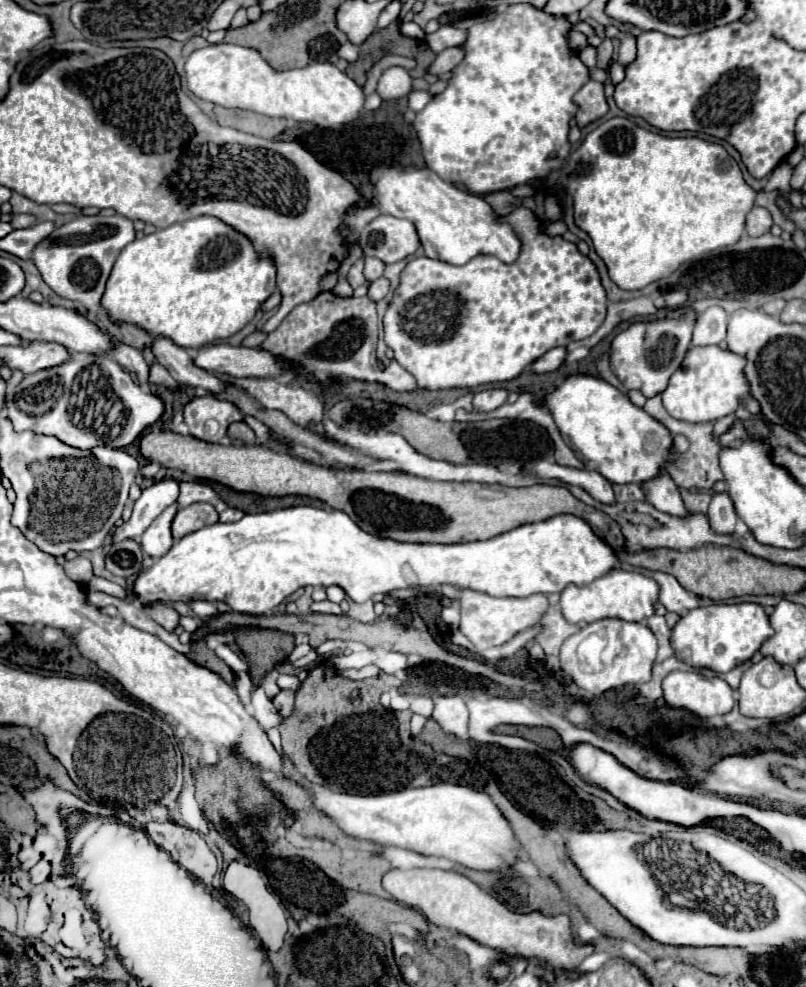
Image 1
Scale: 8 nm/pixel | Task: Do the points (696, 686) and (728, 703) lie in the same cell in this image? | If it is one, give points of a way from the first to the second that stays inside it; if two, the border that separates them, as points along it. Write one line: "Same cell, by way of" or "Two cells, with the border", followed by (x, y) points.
Same cell, by way of (714, 691)

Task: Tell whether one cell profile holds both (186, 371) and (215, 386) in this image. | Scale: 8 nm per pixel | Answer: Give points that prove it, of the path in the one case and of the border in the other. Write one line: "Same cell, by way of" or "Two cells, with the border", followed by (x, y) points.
Same cell, by way of (200, 382)

